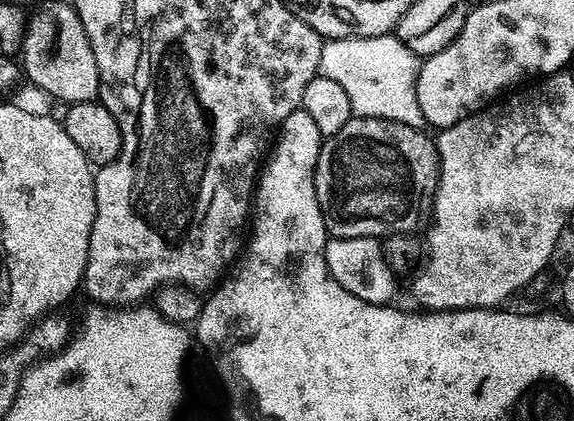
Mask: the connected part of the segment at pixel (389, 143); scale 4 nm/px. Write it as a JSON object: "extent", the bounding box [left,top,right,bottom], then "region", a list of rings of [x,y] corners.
{"extent":[315,116,439,240],"region":[[[352,116],[345,124],[345,128],[341,128],[341,132],[330,135],[324,141],[323,147],[319,149],[317,156],[317,164],[315,165],[315,195],[317,196],[317,204],[321,208],[321,216],[325,220],[325,228],[331,238],[378,238],[380,240],[393,234],[411,234],[414,226],[424,218],[432,209],[433,199],[435,197],[435,188],[439,184],[439,152],[437,142],[434,137],[431,138],[426,134],[426,129],[410,126],[409,124],[401,124],[393,120],[385,120],[384,118],[360,118]]]}

